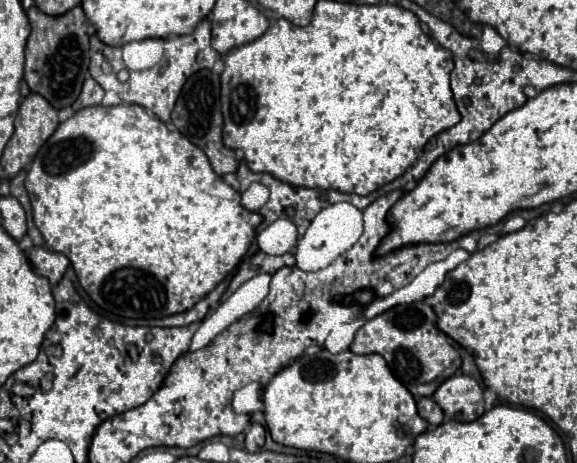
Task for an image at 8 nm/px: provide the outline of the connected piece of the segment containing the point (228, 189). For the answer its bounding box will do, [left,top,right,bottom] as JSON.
[26,104,262,318]

